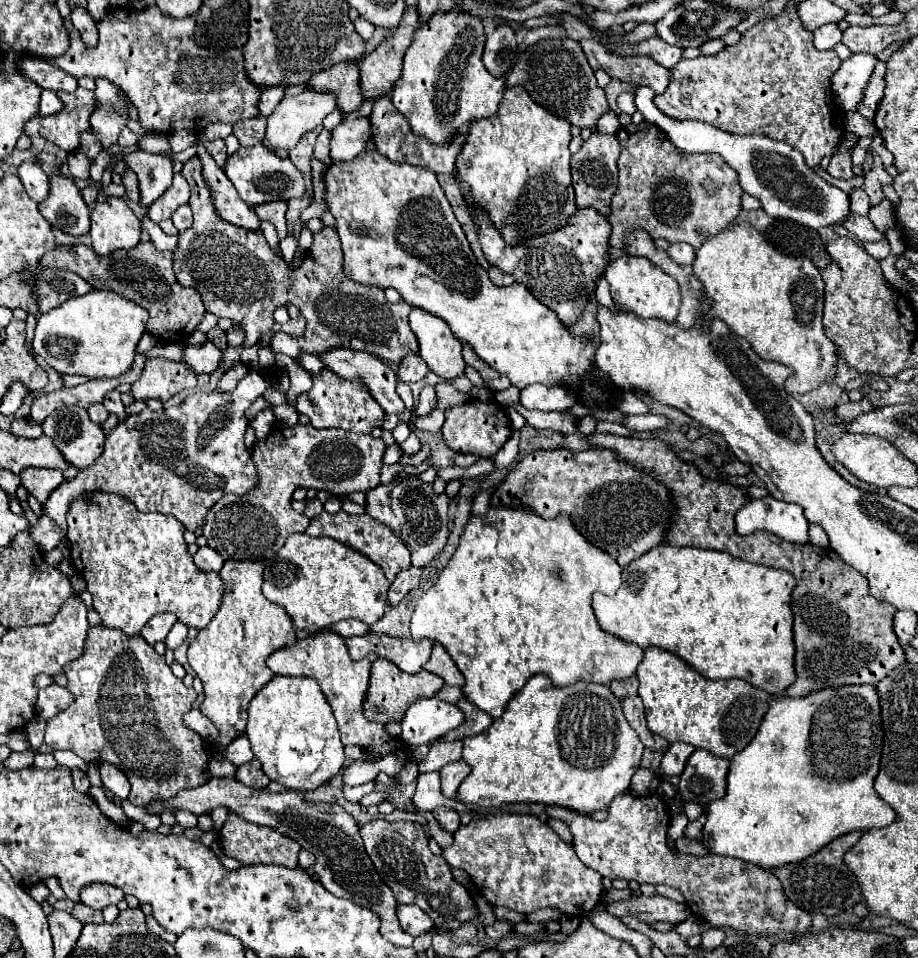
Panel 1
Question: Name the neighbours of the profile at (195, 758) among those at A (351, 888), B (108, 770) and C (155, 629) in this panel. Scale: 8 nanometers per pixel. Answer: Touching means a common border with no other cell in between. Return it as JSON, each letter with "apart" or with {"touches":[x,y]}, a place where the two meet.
{"A":{"touches":[176,793]},"B":{"touches":[121,771]},"C":{"touches":[146,641]}}

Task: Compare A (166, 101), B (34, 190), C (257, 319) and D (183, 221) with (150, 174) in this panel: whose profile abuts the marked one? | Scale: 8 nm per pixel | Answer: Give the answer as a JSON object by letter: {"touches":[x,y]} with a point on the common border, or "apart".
{"A":"apart","B":"apart","C":{"touches":[164,191]},"D":"apart"}

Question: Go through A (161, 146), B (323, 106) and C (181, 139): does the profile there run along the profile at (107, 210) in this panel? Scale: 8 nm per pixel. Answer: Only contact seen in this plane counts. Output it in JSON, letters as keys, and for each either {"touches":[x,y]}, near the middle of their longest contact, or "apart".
{"A":"apart","B":"apart","C":"apart"}

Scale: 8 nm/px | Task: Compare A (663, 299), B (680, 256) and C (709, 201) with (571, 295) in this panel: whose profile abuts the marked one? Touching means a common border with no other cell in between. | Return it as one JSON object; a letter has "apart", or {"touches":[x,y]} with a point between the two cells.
{"A":{"touches":[605,268]},"B":"apart","C":{"touches":[610,231]}}

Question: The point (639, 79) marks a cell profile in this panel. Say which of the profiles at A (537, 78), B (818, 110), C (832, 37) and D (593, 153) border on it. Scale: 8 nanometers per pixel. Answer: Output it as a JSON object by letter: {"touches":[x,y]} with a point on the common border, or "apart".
{"A":{"touches":[586,57]},"B":{"touches":[665,88]},"C":"apart","D":"apart"}

